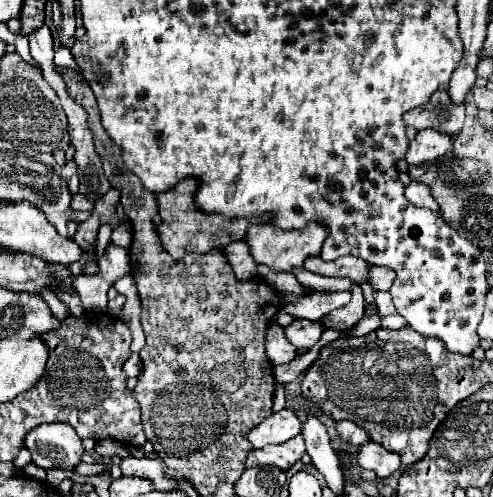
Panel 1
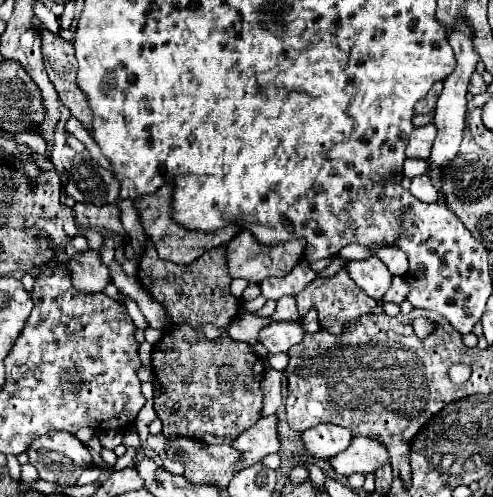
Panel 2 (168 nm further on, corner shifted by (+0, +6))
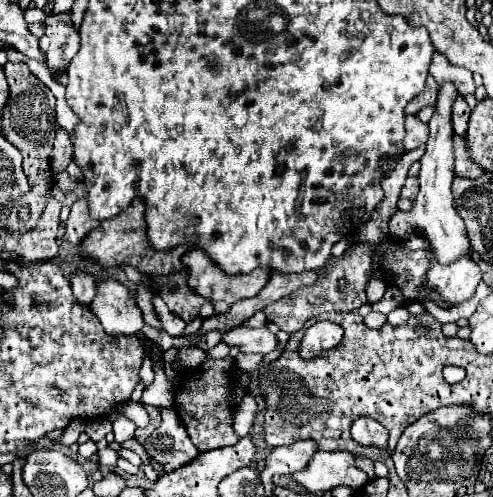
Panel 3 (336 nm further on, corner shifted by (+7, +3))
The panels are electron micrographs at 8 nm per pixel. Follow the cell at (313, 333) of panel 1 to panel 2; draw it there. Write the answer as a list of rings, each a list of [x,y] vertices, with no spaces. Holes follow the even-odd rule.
[[[301,319],[297,321],[275,321],[259,333],[259,341],[267,347],[269,353],[289,351],[293,345],[303,341],[305,329]]]

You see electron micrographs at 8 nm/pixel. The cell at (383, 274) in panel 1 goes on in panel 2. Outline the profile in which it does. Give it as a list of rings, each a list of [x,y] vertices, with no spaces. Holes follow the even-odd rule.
[[[381,247],[375,255],[387,265],[387,269],[393,275],[405,275],[409,263],[407,263],[407,255],[401,249],[397,249],[397,247]]]

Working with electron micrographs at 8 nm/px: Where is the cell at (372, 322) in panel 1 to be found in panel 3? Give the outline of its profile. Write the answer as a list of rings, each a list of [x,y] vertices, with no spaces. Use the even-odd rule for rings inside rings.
[[[396,308],[396,310],[392,310],[392,312],[388,314],[388,322],[394,324],[394,326],[406,324],[408,320],[410,320],[410,312],[408,312],[406,308]]]

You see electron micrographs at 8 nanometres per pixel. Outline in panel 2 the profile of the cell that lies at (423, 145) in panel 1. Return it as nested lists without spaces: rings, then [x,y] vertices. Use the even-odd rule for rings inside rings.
[[[429,123],[425,127],[413,129],[413,133],[409,137],[409,145],[407,145],[405,155],[409,159],[425,159],[427,161],[429,155],[431,155],[431,145],[433,145],[435,133],[437,133],[437,129],[435,129],[433,123]]]

